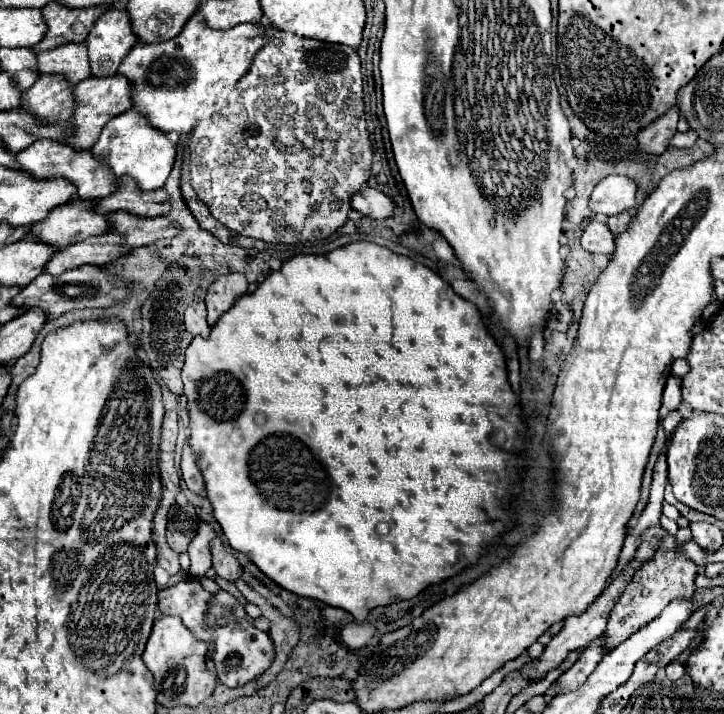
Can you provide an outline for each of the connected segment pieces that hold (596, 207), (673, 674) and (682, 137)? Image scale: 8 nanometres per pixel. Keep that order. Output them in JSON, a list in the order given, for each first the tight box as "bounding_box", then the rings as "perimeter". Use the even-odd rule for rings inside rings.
[{"bounding_box":[589,174,637,216],"perimeter":[[[613,174],[603,178],[595,186],[589,200],[589,208],[605,216],[619,214],[635,206],[635,194],[637,194],[637,184],[631,178]]]},{"bounding_box":[665,660,685,680],"perimeter":[[[675,660],[675,662],[671,662],[667,668],[665,668],[665,672],[667,672],[667,678],[669,680],[679,680],[683,674],[685,674],[685,664],[683,662],[679,662],[679,660]]]},{"bounding_box":[671,130,697,148],"perimeter":[[[689,130],[689,132],[685,132],[685,134],[677,132],[677,134],[673,136],[673,140],[671,140],[671,146],[675,146],[675,148],[689,148],[689,146],[695,144],[695,140],[697,140],[695,130]]]}]

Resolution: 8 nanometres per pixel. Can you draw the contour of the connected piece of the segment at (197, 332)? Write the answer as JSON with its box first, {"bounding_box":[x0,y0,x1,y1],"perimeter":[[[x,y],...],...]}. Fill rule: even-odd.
{"bounding_box":[185,300,209,338],"perimeter":[[[197,300],[187,306],[185,310],[185,328],[193,336],[203,336],[207,338],[209,334],[209,324],[207,324],[207,314],[205,314],[205,302]]]}

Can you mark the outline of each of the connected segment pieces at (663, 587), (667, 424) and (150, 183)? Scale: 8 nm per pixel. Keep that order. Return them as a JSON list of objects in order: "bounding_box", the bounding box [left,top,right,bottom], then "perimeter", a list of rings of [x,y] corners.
[{"bounding_box":[603,523,699,650],"perimeter":[[[659,523],[655,524],[653,528],[649,528],[647,532],[643,532],[638,546],[642,542],[655,544],[657,548],[655,558],[635,572],[635,578],[627,584],[619,602],[611,610],[609,624],[603,632],[603,638],[607,638],[607,650],[615,648],[617,642],[627,640],[633,634],[633,630],[639,630],[639,626],[643,626],[647,620],[655,618],[671,602],[671,598],[677,598],[677,596],[689,598],[695,592],[693,582],[699,572],[699,566],[687,558],[679,558],[679,552],[677,552],[679,545],[675,536],[670,535]]]},{"bounding_box":[663,410,681,436],"perimeter":[[[675,410],[675,412],[671,412],[665,420],[663,420],[663,428],[665,428],[665,434],[667,436],[671,436],[673,432],[675,432],[675,428],[677,428],[677,424],[681,422],[681,410]]]},{"bounding_box":[89,110,175,192],"perimeter":[[[127,110],[117,118],[109,120],[89,152],[95,160],[109,162],[109,170],[115,176],[131,176],[143,192],[159,190],[175,162],[175,144],[167,140],[167,134],[151,130],[151,126],[147,126],[133,110]]]}]

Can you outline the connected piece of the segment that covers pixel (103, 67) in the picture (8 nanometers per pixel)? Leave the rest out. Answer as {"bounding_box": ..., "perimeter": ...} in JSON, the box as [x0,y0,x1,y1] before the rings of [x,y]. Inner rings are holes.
{"bounding_box":[85,10,137,76],"perimeter":[[[107,10],[91,28],[85,40],[91,76],[113,76],[123,56],[137,44],[125,10]]]}

